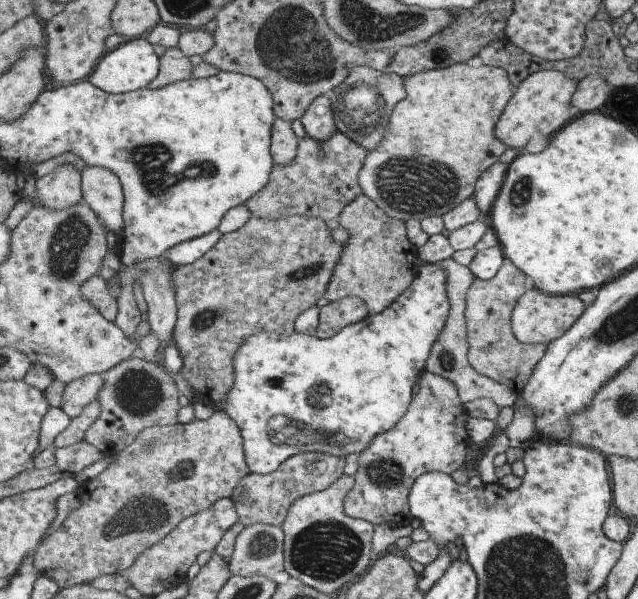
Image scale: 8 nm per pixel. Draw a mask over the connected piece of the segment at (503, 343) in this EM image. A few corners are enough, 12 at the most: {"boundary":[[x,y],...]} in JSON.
{"boundary":[[507,259],[476,278],[469,361],[518,394],[548,346],[514,334],[526,273]]}

